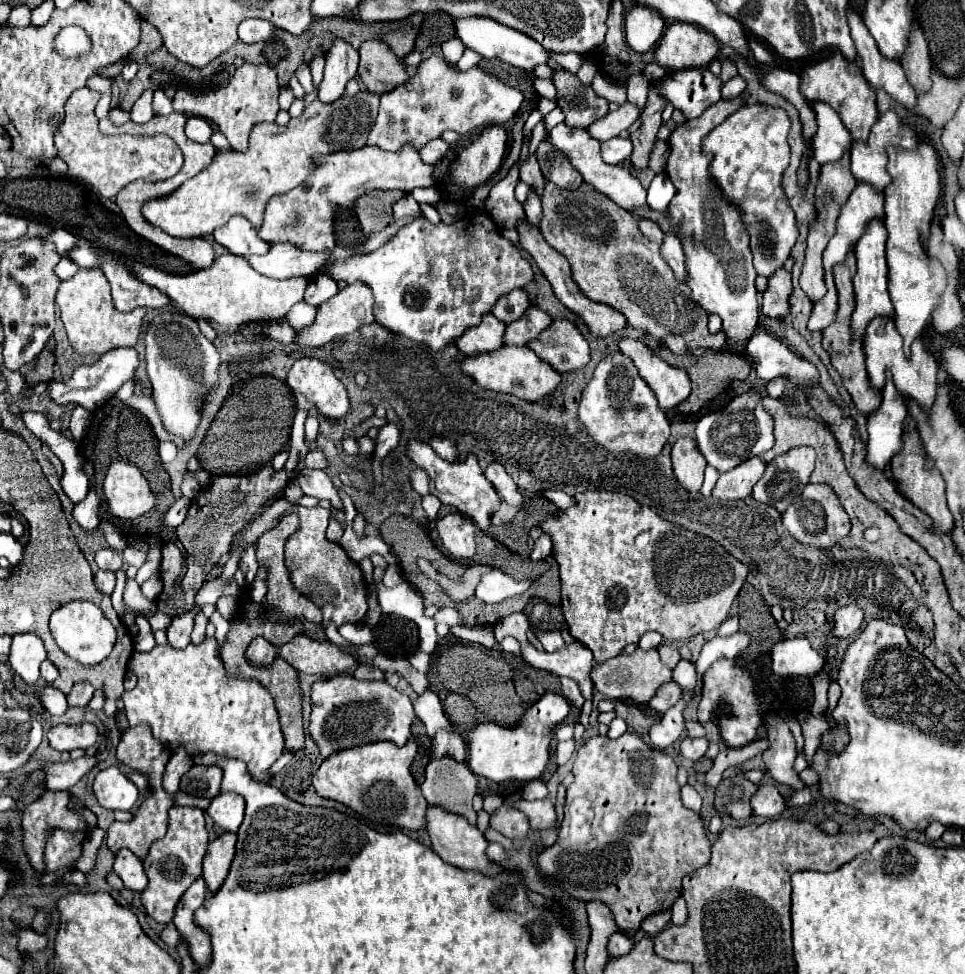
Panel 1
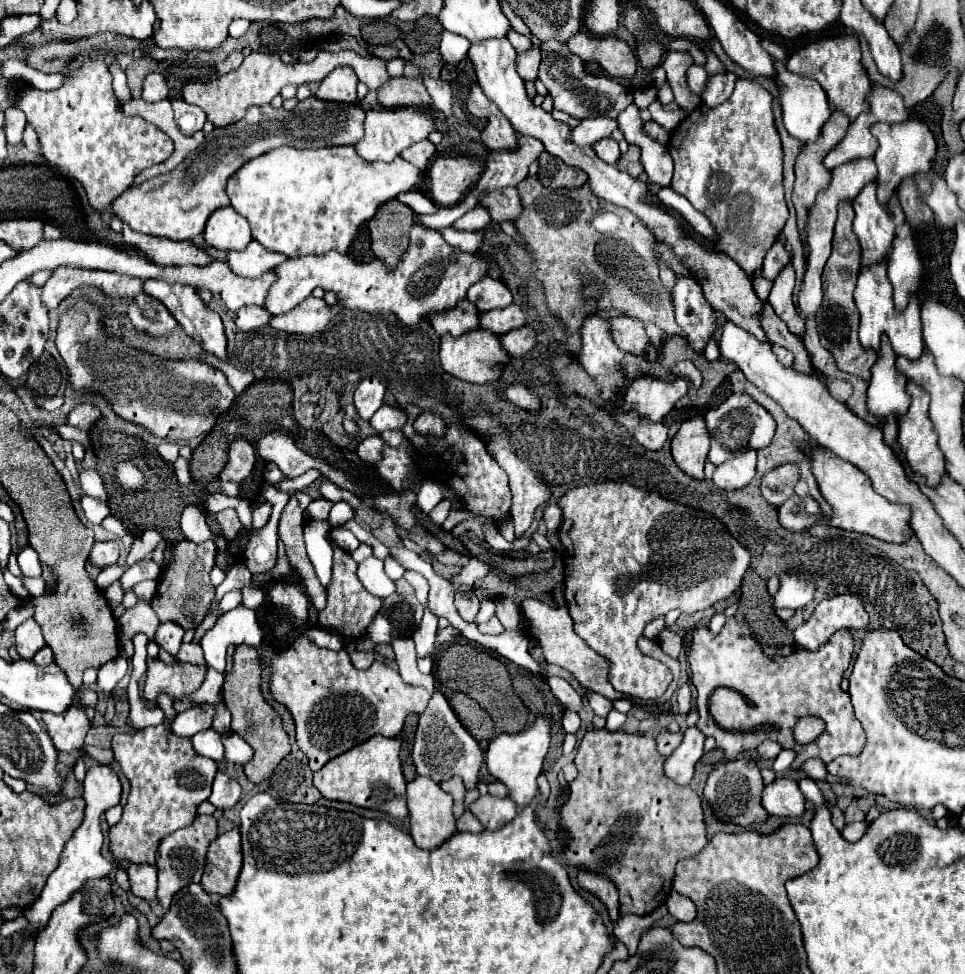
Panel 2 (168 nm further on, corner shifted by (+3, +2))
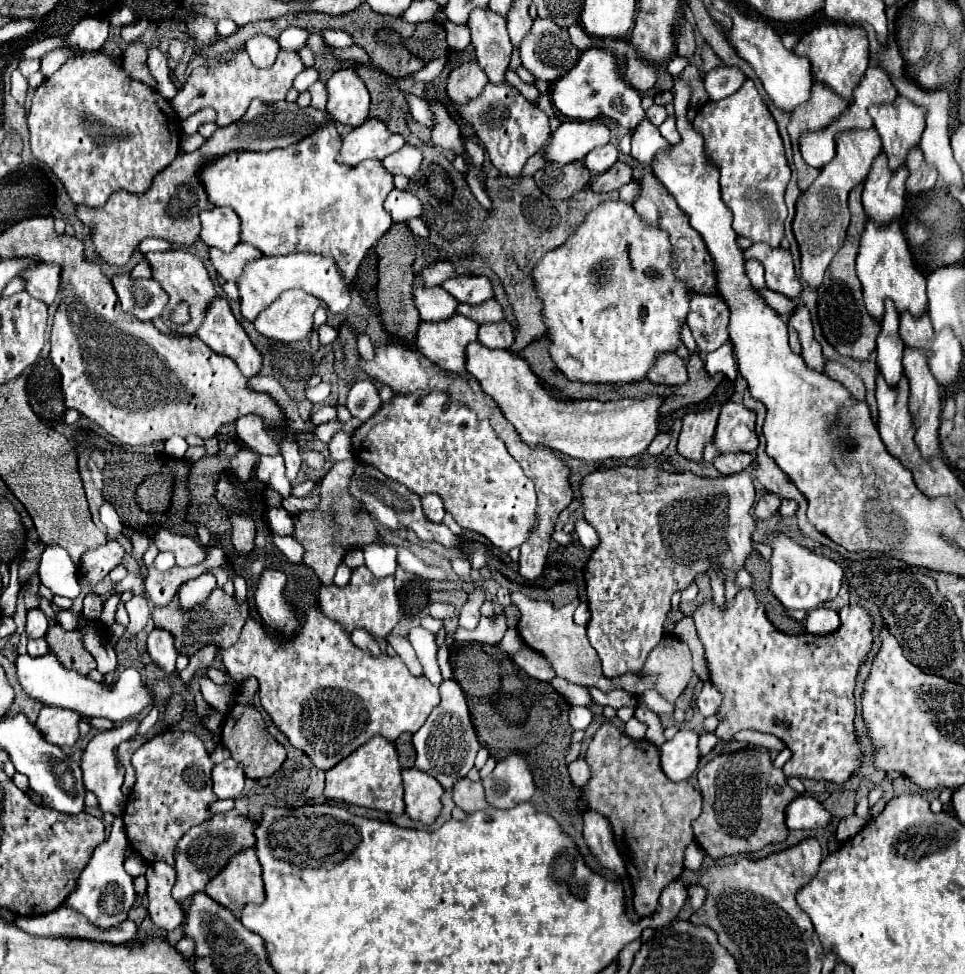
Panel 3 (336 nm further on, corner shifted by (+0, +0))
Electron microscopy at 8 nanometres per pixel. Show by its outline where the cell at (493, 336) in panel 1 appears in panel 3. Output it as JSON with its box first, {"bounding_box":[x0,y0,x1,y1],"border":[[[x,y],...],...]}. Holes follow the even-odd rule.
{"bounding_box":[414,286,458,322],"border":[[[414,286],[414,300],[420,310],[420,320],[424,322],[440,322],[456,316],[458,300],[448,294],[444,288],[424,288]]]}

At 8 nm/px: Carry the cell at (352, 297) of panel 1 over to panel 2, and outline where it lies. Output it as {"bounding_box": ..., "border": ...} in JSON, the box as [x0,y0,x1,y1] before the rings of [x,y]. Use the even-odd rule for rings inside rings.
{"bounding_box":[269,296,343,334],"border":[[[309,296],[293,310],[273,316],[269,326],[287,334],[315,334],[321,332],[339,312],[343,312],[339,306],[329,308],[325,300]]]}

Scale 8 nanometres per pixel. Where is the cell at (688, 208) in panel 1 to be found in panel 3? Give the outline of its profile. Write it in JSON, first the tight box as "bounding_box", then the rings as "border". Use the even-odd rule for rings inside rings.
{"bounding_box":[694,78,790,248],"border":[[[748,78],[734,94],[718,102],[706,102],[694,118],[694,128],[704,136],[706,156],[722,172],[720,190],[724,204],[734,216],[732,228],[754,244],[764,242],[770,248],[778,248],[784,238],[784,190],[790,182],[790,166],[776,122],[754,82]]]}

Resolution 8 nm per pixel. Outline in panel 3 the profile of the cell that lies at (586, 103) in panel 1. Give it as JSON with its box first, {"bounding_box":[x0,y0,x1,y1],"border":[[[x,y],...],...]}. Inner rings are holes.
{"bounding_box":[520,18,580,84],"border":[[[536,18],[530,34],[524,38],[524,42],[520,46],[520,58],[522,58],[522,66],[528,72],[532,72],[538,80],[554,84],[556,80],[560,80],[560,76],[564,76],[570,68],[576,66],[580,52],[570,42],[568,30],[558,28],[550,18]]]}

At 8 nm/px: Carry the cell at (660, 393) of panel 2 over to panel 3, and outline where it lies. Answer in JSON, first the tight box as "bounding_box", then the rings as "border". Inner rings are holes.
{"bounding_box":[466,342,666,460],"border":[[[474,342],[466,348],[466,360],[468,372],[480,382],[482,392],[500,406],[506,420],[512,422],[520,438],[530,446],[546,446],[580,460],[630,458],[646,452],[648,444],[658,434],[660,408],[666,402],[664,396],[622,402],[558,400],[544,388],[526,360],[512,356],[508,350],[490,350]]]}

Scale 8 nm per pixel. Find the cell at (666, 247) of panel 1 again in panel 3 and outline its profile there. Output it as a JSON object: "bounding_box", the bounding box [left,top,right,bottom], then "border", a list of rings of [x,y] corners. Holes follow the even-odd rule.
{"bounding_box":[686,294,728,354],"border":[[[692,294],[690,312],[686,316],[686,324],[698,344],[700,354],[710,354],[728,342],[728,306],[716,296]]]}

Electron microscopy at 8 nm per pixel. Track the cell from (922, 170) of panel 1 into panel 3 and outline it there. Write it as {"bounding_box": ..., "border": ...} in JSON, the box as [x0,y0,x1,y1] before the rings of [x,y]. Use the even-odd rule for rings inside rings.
{"bounding_box":[870,96,926,172],"border":[[[898,96],[892,104],[872,106],[870,116],[882,138],[882,150],[888,156],[888,166],[896,172],[906,164],[908,152],[920,142],[926,110],[912,104],[908,98]]]}

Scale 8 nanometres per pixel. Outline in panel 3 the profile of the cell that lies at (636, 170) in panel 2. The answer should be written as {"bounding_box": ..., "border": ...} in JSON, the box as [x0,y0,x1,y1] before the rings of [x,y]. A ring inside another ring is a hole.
{"bounding_box":[592,160,634,192],"border":[[[618,160],[610,170],[606,170],[604,174],[596,178],[596,182],[592,184],[592,190],[594,192],[618,192],[624,184],[632,182],[632,178],[634,178],[632,166]]]}

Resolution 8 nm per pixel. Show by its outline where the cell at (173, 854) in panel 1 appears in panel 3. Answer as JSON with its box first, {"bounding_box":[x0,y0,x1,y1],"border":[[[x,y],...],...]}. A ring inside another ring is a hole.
{"bounding_box":[172,810,254,902],"border":[[[236,810],[228,812],[228,814],[218,814],[212,816],[208,822],[202,822],[194,828],[190,828],[188,834],[184,834],[178,844],[176,844],[176,852],[174,852],[174,870],[176,870],[176,884],[172,888],[172,898],[176,902],[182,902],[186,898],[190,898],[196,892],[202,892],[204,886],[208,884],[208,880],[212,876],[216,876],[224,864],[228,862],[228,858],[236,852],[240,852],[242,848],[254,848],[254,824],[246,822],[246,818],[242,814],[238,814]]]}

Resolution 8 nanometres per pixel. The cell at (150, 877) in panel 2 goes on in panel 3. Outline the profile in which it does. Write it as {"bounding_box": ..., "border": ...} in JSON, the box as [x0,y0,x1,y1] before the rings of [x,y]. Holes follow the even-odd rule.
{"bounding_box":[146,862,184,930],"border":[[[164,862],[150,864],[146,870],[146,880],[148,880],[146,888],[148,912],[152,922],[164,930],[178,928],[184,920],[184,912],[180,904],[170,896],[170,888],[174,884],[174,868]]]}

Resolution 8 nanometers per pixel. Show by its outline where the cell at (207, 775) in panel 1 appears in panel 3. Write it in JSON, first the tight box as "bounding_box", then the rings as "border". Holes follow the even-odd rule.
{"bounding_box":[124,730,216,864],"border":[[[168,730],[152,740],[144,742],[132,756],[132,766],[136,770],[136,784],[132,788],[132,794],[128,796],[126,808],[124,808],[124,828],[130,842],[130,848],[140,854],[148,864],[152,862],[166,862],[174,864],[174,846],[176,840],[180,840],[192,826],[204,822],[210,818],[208,806],[216,800],[212,792],[212,768],[214,762],[210,760],[204,742],[194,732],[182,732],[182,730]]]}

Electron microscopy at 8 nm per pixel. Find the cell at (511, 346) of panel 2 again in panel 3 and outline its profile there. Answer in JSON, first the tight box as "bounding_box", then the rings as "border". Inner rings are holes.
{"bounding_box":[478,322,514,350],"border":[[[508,322],[482,324],[478,340],[486,348],[504,348],[504,350],[510,350],[512,348],[512,336],[514,336],[514,328]]]}

